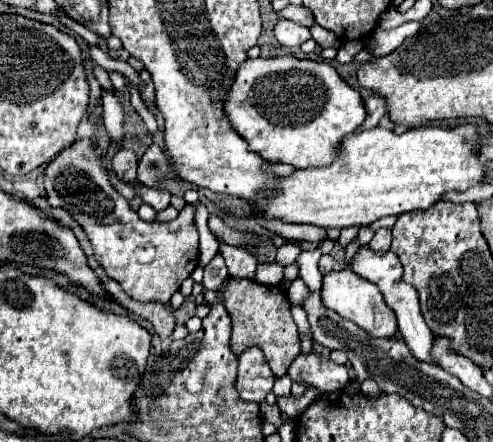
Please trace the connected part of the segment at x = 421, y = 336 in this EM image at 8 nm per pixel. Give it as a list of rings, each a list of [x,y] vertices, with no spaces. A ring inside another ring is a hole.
[[[363,246],[351,260],[351,270],[355,270],[359,276],[363,276],[365,280],[373,282],[379,286],[381,294],[383,294],[383,300],[385,304],[395,312],[397,316],[397,326],[399,326],[399,332],[411,352],[411,356],[419,362],[431,362],[435,364],[433,356],[431,356],[431,348],[433,348],[433,334],[429,330],[429,326],[425,326],[425,320],[421,318],[421,312],[419,312],[419,302],[417,302],[417,290],[413,286],[407,286],[403,282],[403,268],[401,268],[401,262],[399,258],[389,250],[389,252],[371,252],[367,246]]]

